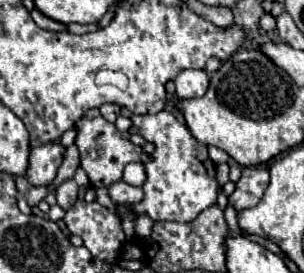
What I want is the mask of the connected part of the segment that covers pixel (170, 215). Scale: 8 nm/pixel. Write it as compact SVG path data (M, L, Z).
M160 111L154 115L132 115L130 119L134 127L138 127L138 135L142 135L148 143L154 143L154 153L144 163L146 181L142 185L142 201L128 203L126 207L130 207L136 217L148 215L152 221L194 221L204 209L216 203L220 189L216 181L216 165L208 157L206 145L198 143L186 125L180 123L170 111Z

